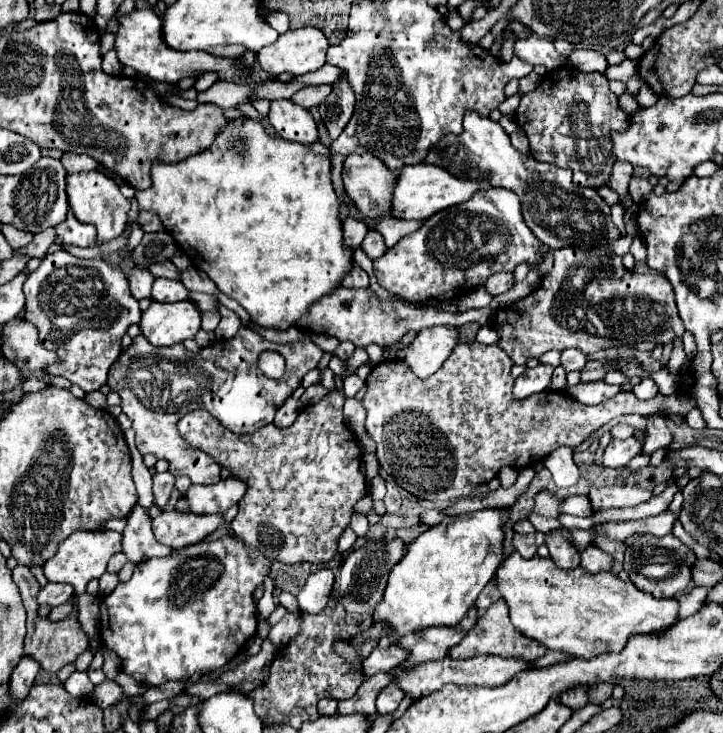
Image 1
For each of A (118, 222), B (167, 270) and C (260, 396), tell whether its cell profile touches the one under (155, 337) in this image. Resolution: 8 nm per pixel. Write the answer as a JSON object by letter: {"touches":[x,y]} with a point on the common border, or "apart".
{"A":"apart","B":"apart","C":{"touches":[157,345]}}

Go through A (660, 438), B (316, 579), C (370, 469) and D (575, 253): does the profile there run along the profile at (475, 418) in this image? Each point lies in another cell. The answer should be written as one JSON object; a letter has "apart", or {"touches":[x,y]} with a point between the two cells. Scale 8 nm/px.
{"A":{"touches":[657,412]},"B":"apart","C":{"touches":[377,461]},"D":{"touches":[506,352]}}

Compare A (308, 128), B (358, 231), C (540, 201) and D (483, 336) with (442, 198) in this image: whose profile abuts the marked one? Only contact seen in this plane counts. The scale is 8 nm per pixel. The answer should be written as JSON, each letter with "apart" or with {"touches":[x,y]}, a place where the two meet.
{"A":"apart","B":"apart","C":{"touches":[458,176]},"D":"apart"}

